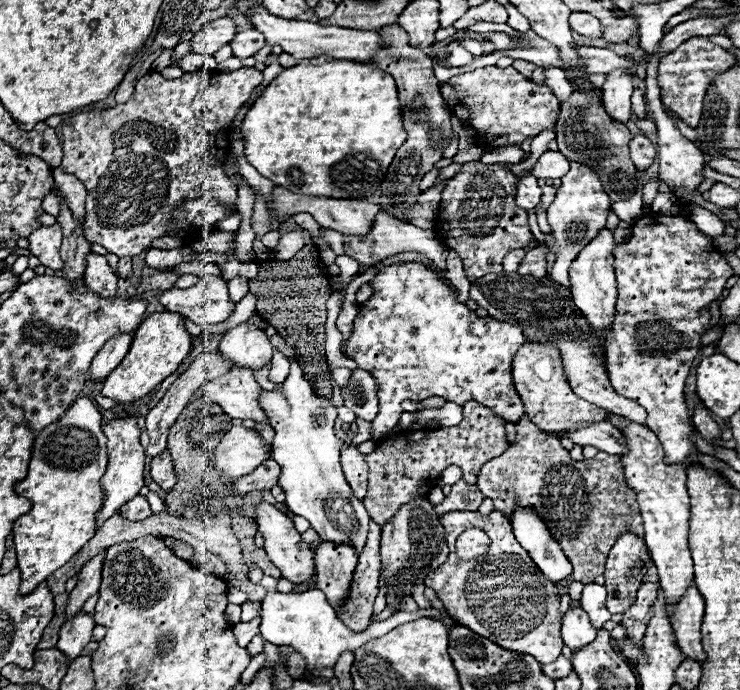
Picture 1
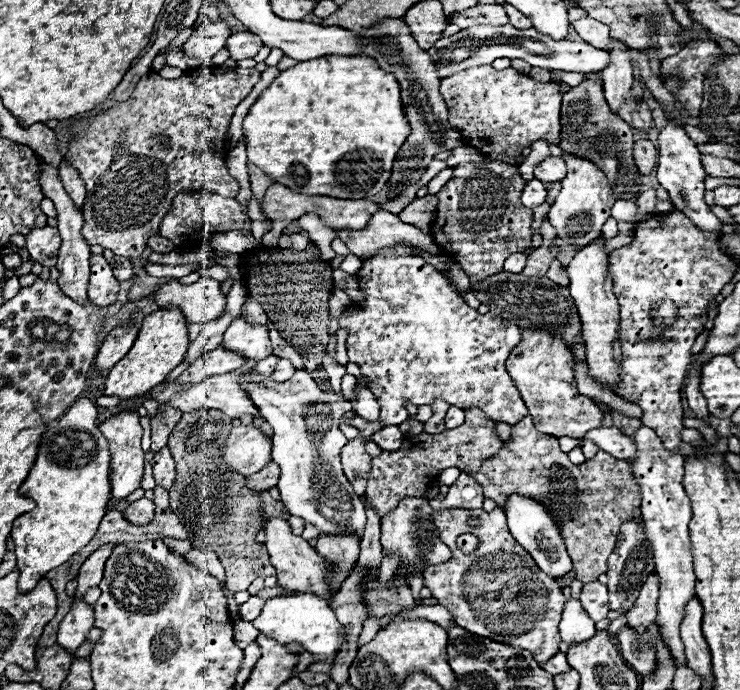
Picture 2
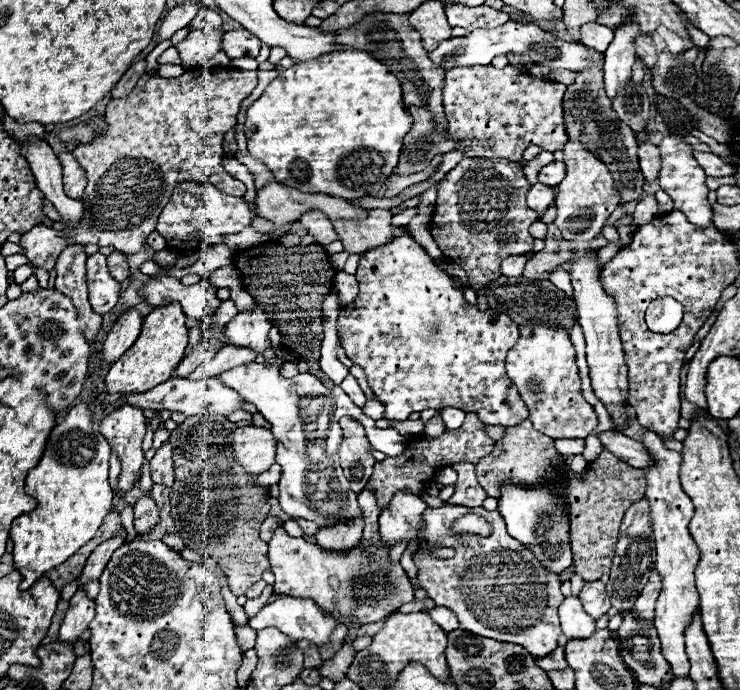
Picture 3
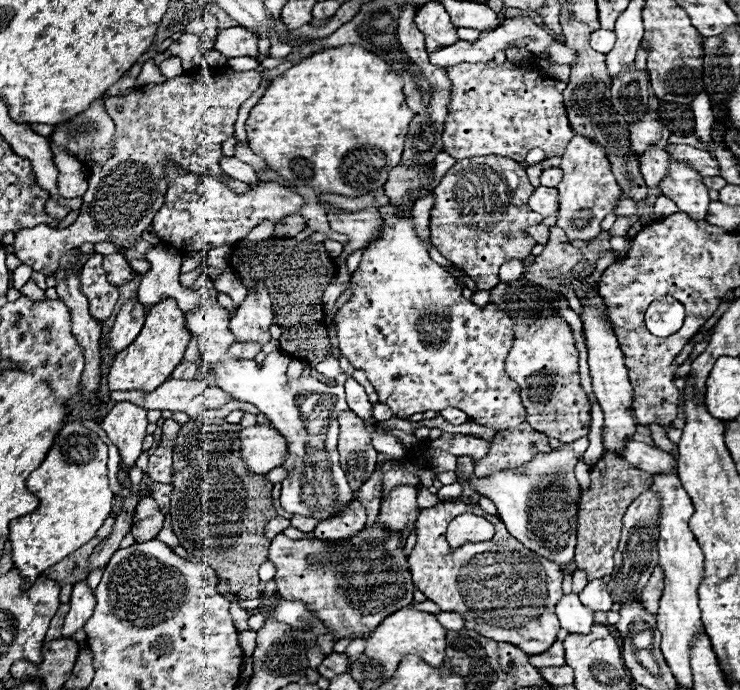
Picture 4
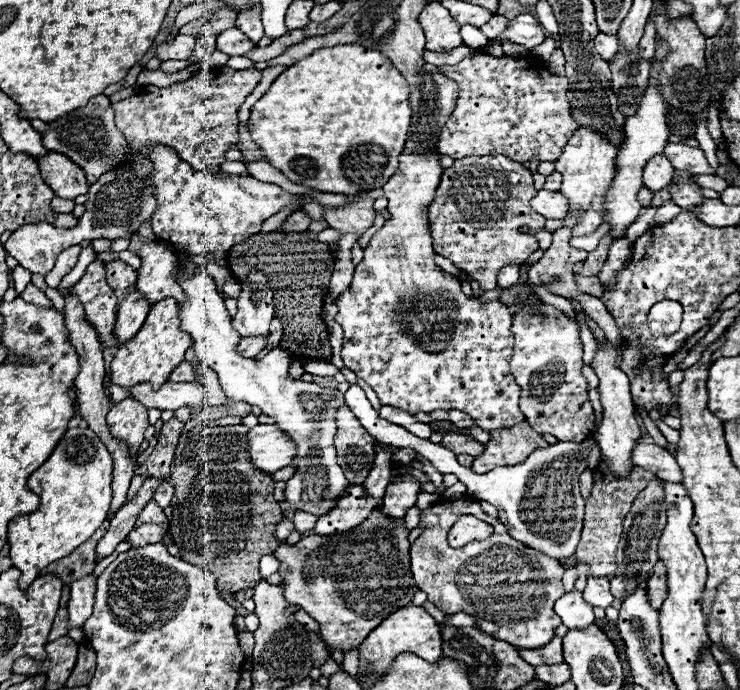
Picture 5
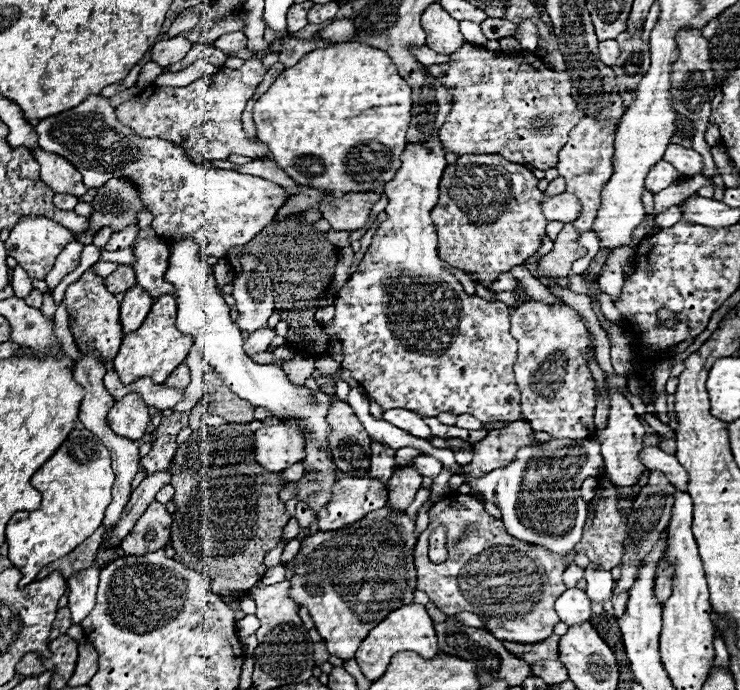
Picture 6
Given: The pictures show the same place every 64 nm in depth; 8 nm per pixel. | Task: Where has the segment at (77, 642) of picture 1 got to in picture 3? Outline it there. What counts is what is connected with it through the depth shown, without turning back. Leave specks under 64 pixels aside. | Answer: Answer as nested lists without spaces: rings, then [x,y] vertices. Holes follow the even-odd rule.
[[[80,586],[70,598],[70,608],[60,624],[60,642],[74,644],[78,636],[88,630],[88,624],[94,618],[94,600],[86,596],[86,590]]]

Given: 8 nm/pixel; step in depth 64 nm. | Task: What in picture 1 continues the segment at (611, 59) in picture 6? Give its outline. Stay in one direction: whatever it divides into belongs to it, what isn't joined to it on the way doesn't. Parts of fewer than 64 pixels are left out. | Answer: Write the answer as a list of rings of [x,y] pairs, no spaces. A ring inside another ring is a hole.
[[[572,12],[570,28],[586,38],[602,38],[602,24],[592,14],[586,12]]]

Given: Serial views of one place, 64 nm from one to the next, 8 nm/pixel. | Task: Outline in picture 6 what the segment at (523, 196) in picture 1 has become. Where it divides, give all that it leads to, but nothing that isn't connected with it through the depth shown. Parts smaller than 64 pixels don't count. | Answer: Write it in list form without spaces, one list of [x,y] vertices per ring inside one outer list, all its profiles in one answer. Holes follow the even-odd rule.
[[[564,192],[564,194],[558,194],[558,196],[546,196],[544,202],[542,202],[542,212],[552,222],[570,224],[580,216],[582,206],[580,206],[580,202],[574,194]]]

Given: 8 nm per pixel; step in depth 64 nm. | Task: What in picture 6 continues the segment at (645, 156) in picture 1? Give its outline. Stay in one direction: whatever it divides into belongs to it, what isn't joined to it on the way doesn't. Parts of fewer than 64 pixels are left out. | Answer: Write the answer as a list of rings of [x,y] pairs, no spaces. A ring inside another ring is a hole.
[[[660,160],[660,162],[648,172],[648,176],[646,176],[646,188],[648,188],[652,194],[656,194],[656,192],[672,186],[672,184],[678,180],[678,176],[680,176],[680,174],[678,174],[678,170],[674,170],[674,166],[670,166],[668,162]]]

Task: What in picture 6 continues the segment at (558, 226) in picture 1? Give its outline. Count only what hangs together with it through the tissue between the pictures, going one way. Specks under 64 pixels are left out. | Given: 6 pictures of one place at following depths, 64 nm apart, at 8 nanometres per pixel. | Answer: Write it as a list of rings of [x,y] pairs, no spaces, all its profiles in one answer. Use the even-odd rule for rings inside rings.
[[[584,116],[578,126],[572,128],[568,136],[568,144],[560,152],[560,166],[558,172],[566,180],[566,192],[576,194],[582,202],[582,214],[574,226],[578,226],[580,232],[592,230],[596,210],[600,206],[600,190],[612,176],[612,154],[614,154],[614,130],[616,122],[612,120],[596,120],[592,116]]]

